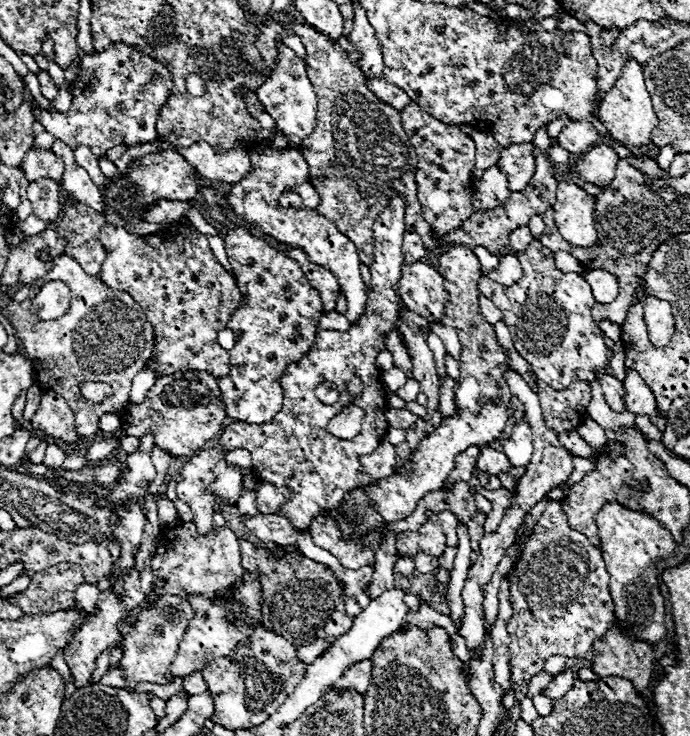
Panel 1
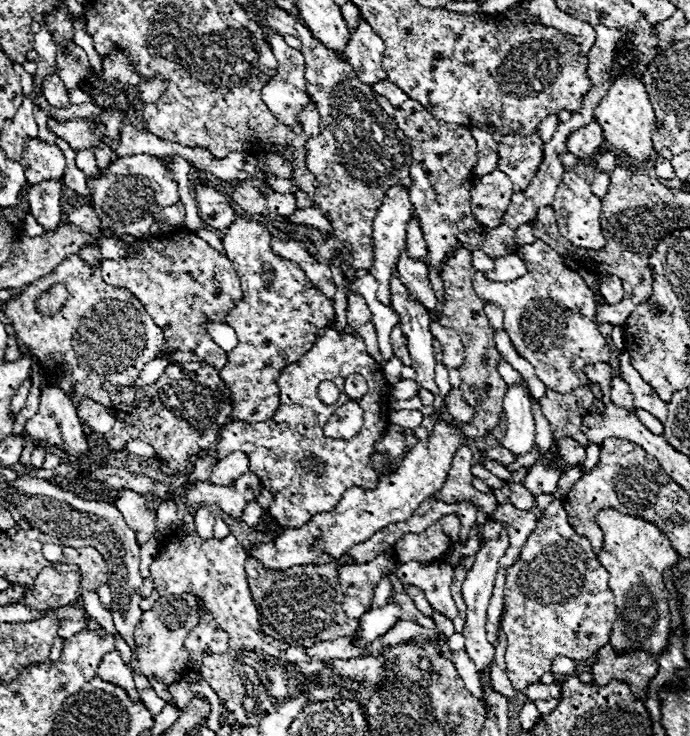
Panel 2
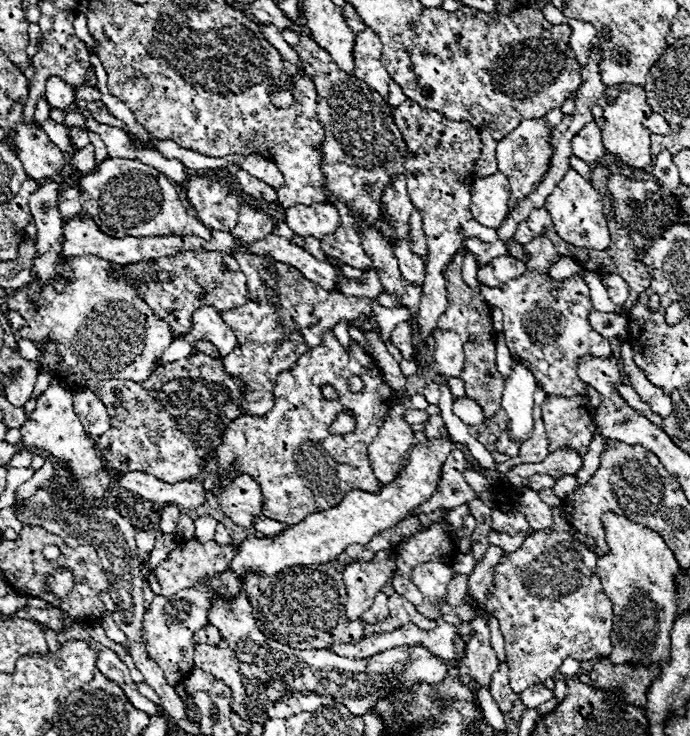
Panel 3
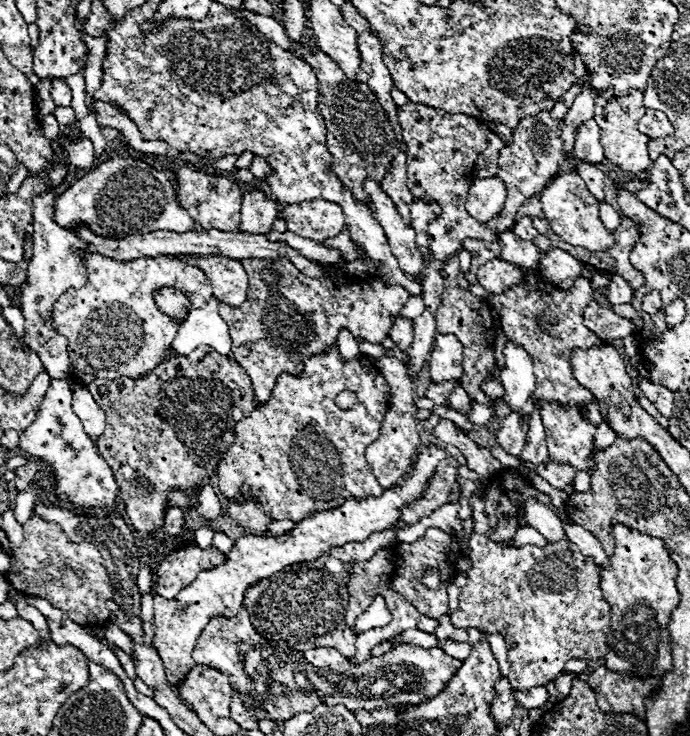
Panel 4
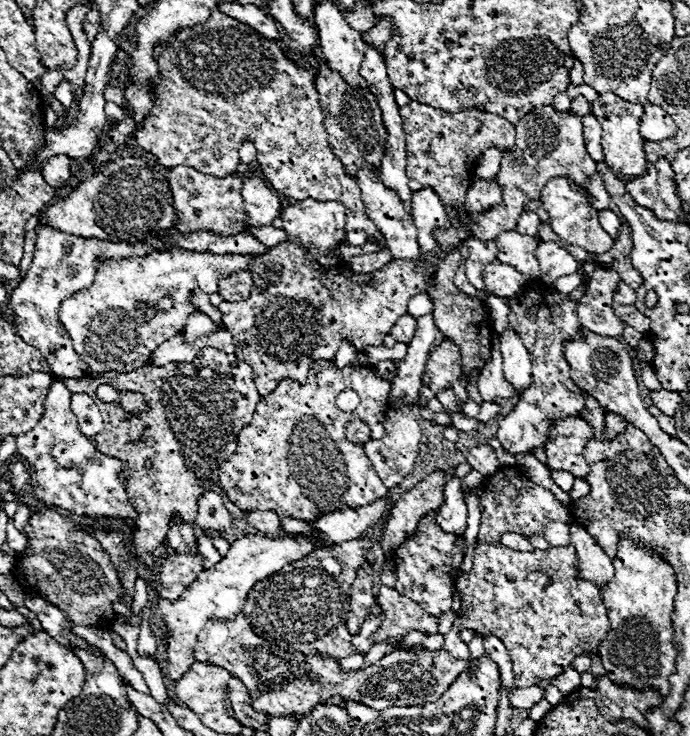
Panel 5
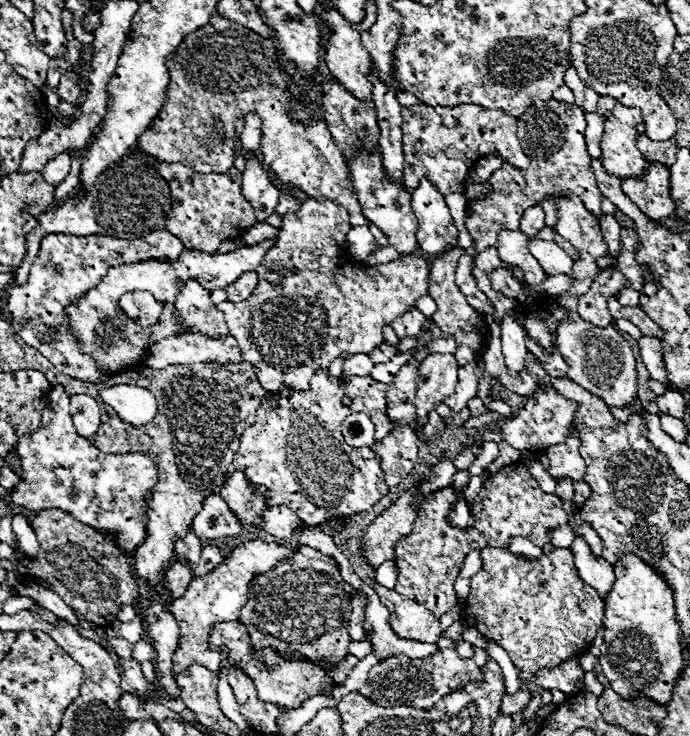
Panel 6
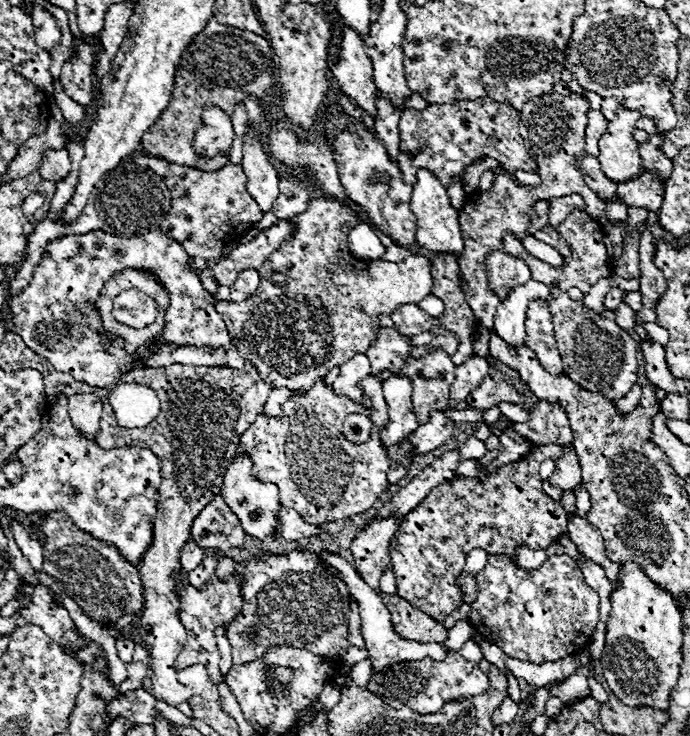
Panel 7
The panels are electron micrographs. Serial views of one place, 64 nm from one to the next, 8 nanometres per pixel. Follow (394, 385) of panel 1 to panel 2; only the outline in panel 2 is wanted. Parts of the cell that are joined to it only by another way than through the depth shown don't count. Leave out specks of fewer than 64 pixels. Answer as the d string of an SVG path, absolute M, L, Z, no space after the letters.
M393 355L389 360L389 364L382 368L384 371L385 380L388 384L390 384L390 386L394 386L402 380L401 367L401 360Z

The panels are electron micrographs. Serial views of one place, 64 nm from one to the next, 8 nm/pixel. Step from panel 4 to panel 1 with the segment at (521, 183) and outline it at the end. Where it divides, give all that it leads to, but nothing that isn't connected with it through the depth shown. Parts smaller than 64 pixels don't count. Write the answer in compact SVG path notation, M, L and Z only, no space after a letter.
M532 142L524 144L510 144L508 148L500 150L498 168L508 176L510 190L524 190L534 174L534 156L532 156Z

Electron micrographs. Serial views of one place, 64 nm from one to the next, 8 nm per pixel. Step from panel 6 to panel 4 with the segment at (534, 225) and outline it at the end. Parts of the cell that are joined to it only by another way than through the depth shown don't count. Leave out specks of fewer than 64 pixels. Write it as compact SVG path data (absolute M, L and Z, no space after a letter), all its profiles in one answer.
M530 216L520 218L520 220L516 222L516 226L514 226L512 232L514 232L516 236L520 236L522 240L534 240L534 236L538 236L536 228L532 226L532 218L530 218Z

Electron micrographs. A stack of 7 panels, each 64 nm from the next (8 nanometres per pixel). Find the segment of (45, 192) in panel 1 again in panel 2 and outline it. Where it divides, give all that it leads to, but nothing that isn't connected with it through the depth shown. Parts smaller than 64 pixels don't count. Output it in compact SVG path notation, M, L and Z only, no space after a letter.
M42 180L28 188L28 204L30 214L38 220L38 224L50 232L60 226L62 220L62 184L58 180Z

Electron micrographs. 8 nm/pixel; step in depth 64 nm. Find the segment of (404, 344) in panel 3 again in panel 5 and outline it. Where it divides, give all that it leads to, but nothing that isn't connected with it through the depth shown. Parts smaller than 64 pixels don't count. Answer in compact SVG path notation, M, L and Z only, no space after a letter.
M406 314L406 316L400 316L400 320L392 326L390 334L394 336L396 342L406 342L410 344L410 340L414 338L414 330L416 330L416 318Z

